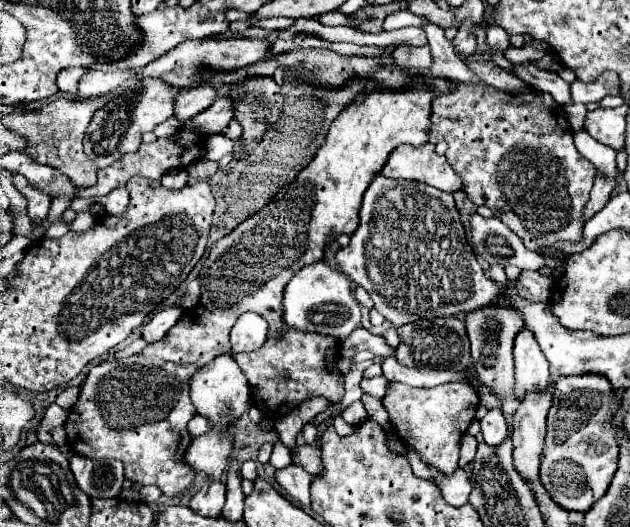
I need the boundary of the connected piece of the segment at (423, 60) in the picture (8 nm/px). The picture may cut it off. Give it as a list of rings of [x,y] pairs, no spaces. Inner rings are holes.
[[[399,45],[393,53],[393,65],[401,69],[421,69],[427,71],[433,63],[429,47],[413,47],[413,45]]]

